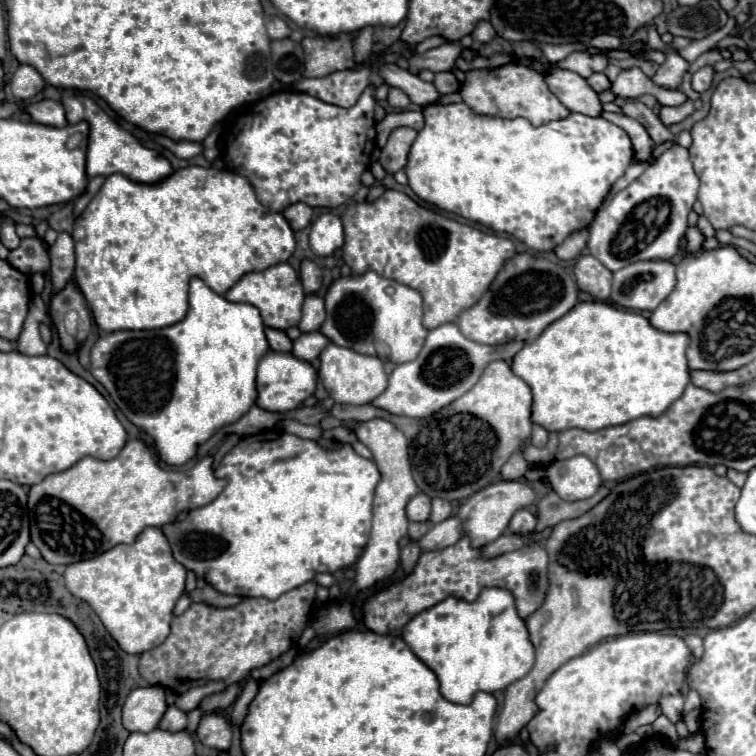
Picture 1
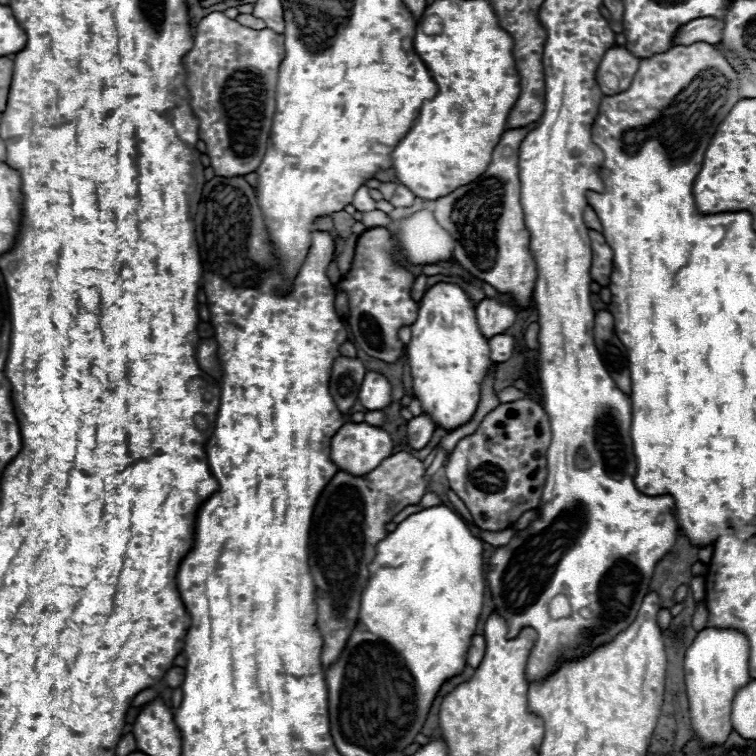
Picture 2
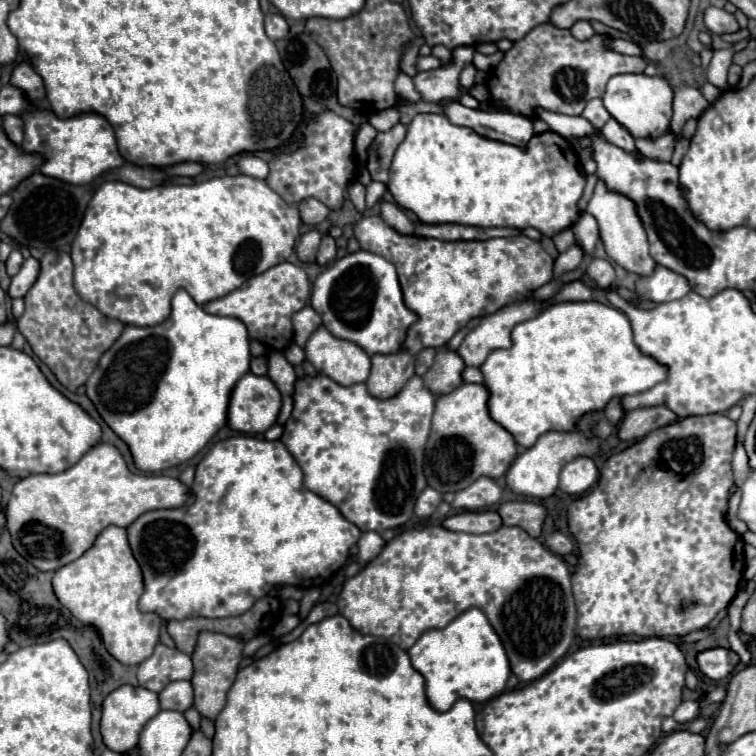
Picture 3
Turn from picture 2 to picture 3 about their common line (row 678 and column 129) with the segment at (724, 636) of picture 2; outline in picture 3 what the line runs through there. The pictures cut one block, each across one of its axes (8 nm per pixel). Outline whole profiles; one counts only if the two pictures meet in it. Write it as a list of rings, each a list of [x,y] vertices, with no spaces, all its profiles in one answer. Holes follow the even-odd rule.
[[[120,686],[112,694],[108,694],[108,698],[102,704],[100,730],[102,730],[104,744],[114,752],[130,752],[138,744],[138,736],[140,736],[142,728],[146,726],[146,722],[150,718],[154,718],[158,712],[160,712],[160,706],[158,706],[156,692],[150,692],[140,686],[136,686],[136,688],[134,686]]]

